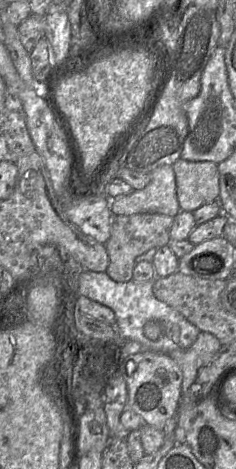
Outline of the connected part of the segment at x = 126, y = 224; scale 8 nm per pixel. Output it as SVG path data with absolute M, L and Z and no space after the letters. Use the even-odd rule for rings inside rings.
M137 213L133 215L113 215L110 238L105 243L109 256L106 273L115 282L132 280L135 259L152 248L166 246L170 241L170 229L174 217L159 213Z

